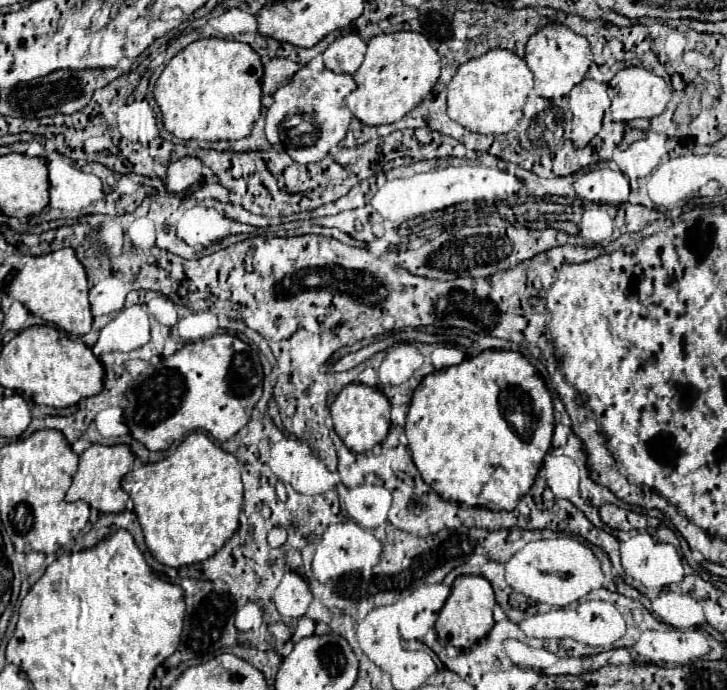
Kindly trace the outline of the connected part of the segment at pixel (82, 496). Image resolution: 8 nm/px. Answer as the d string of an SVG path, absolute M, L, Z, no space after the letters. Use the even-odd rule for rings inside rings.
M92 444L86 452L78 456L78 470L72 476L72 484L66 492L66 502L76 502L82 500L90 504L90 508L100 510L100 514L114 514L122 512L126 506L128 496L120 490L120 480L134 468L134 458L128 452L126 446L116 444L116 446L102 446L102 444Z

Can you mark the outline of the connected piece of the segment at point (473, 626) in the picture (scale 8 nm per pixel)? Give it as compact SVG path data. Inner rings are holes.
M458 576L434 624L440 642L454 648L472 648L494 626L492 606L494 606L494 594L492 594L490 584L482 576Z

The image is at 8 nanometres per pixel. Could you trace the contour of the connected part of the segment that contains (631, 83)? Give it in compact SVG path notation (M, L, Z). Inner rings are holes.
M630 66L614 74L614 78L608 82L608 94L612 100L610 114L614 122L628 122L636 118L654 118L664 112L666 104L672 100L672 88L660 78L654 76L652 72L640 68L640 66Z

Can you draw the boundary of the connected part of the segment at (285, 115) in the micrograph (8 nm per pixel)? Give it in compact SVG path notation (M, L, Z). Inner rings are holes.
M304 66L300 68L292 80L278 88L274 94L272 94L272 106L268 108L268 114L266 114L266 140L270 142L272 148L280 150L280 152L286 152L294 162L298 164L310 164L310 162L320 162L322 158L326 158L326 154L330 152L330 148L338 146L340 140L346 136L348 132L348 126L350 126L350 120L352 120L352 112L344 106L344 98L356 88L354 80L350 74L338 74L338 72L332 72L332 70L312 70L310 66Z

